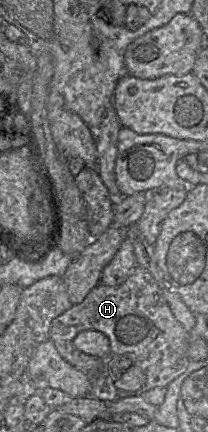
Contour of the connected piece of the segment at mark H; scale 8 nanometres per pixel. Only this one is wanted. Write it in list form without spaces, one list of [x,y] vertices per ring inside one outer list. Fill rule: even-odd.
[[[137,265],[134,270],[132,271],[131,275],[127,278],[127,280],[119,285],[119,286],[106,286],[106,285],[103,285],[103,284],[98,284],[97,286],[95,286],[87,295],[86,297],[83,299],[83,301],[79,304],[76,304],[76,305],[73,305],[70,309],[66,310],[65,312],[63,312],[61,315],[59,315],[58,317],[54,318],[52,323],[51,323],[51,327],[50,327],[50,340],[53,342],[57,352],[60,354],[60,356],[66,361],[68,362],[69,364],[71,364],[73,367],[75,367],[76,369],[82,371],[83,373],[87,374],[92,380],[91,380],[91,389],[90,389],[90,392],[89,392],[89,396],[93,397],[93,398],[96,398],[98,400],[101,400],[101,401],[104,401],[104,402],[112,402],[112,401],[117,401],[117,400],[120,400],[120,399],[123,399],[123,398],[128,398],[128,397],[137,397],[137,396],[141,396],[143,393],[147,392],[148,390],[150,389],[153,389],[153,388],[156,388],[156,387],[167,387],[169,385],[169,383],[171,383],[174,379],[176,379],[179,375],[181,375],[183,372],[185,372],[186,368],[187,368],[187,365],[189,363],[189,357],[188,357],[188,336],[189,336],[189,333],[183,328],[183,326],[176,320],[176,318],[174,317],[174,315],[172,314],[169,306],[168,306],[168,303],[166,302],[166,300],[164,299],[163,295],[162,295],[162,292],[158,286],[158,283],[157,281],[152,277],[152,275],[147,271],[145,270],[144,268],[142,268],[141,266]],[[87,330],[95,330],[95,331],[98,331],[102,334],[104,334],[108,340],[109,340],[109,354],[107,355],[107,357],[102,357],[102,358],[99,358],[99,357],[96,357],[96,356],[91,356],[91,355],[88,355],[88,354],[85,354],[79,350],[77,350],[74,345],[73,345],[73,340],[74,338],[76,337],[76,335],[80,332],[83,332],[83,331],[87,331]],[[125,367],[136,367],[138,369],[140,369],[140,371],[144,374],[145,376],[145,383],[142,385],[141,388],[139,388],[138,390],[136,391],[123,391],[123,390],[119,390],[117,389],[116,387],[114,387],[114,382],[118,379],[117,377],[119,376],[119,374],[121,374],[122,371],[120,371],[121,369],[125,368]]]

